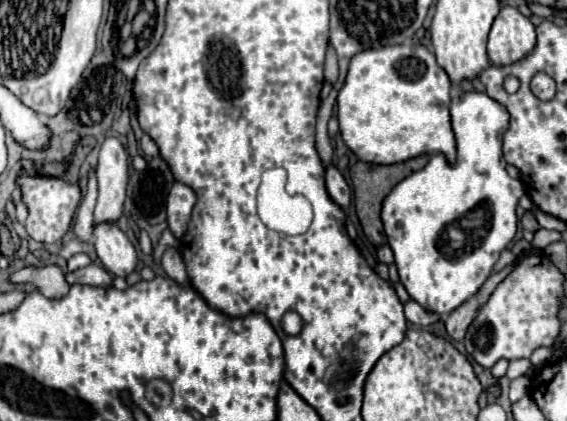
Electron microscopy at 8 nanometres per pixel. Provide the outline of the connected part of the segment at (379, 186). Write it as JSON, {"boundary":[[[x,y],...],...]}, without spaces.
{"boundary":[[[419,156],[401,164],[391,164],[391,166],[375,166],[375,164],[365,164],[365,162],[357,162],[351,168],[351,182],[353,182],[353,192],[355,192],[355,208],[357,208],[357,216],[361,220],[361,226],[365,228],[365,234],[369,238],[369,242],[373,246],[383,246],[385,244],[385,236],[383,236],[383,222],[381,222],[381,202],[387,198],[387,194],[409,174],[417,172],[419,168],[423,168],[429,162],[429,156]]]}

